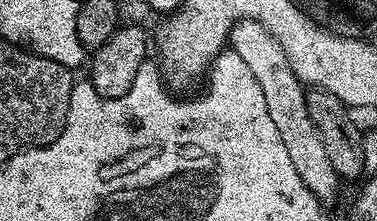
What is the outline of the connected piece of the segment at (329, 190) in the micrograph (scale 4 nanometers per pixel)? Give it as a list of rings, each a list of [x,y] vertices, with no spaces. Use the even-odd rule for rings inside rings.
[[[255,20],[238,21],[230,32],[228,44],[233,52],[240,54],[241,60],[248,62],[252,78],[260,82],[260,94],[264,94],[264,102],[268,102],[268,118],[272,126],[276,126],[278,138],[284,142],[288,158],[292,158],[292,166],[296,166],[299,185],[317,201],[332,199],[338,192],[340,177],[336,170],[332,170],[324,138],[320,138],[320,130],[316,130],[312,117],[308,115],[307,89],[296,78],[288,62],[288,54],[284,54],[284,46],[280,46],[271,32]]]

